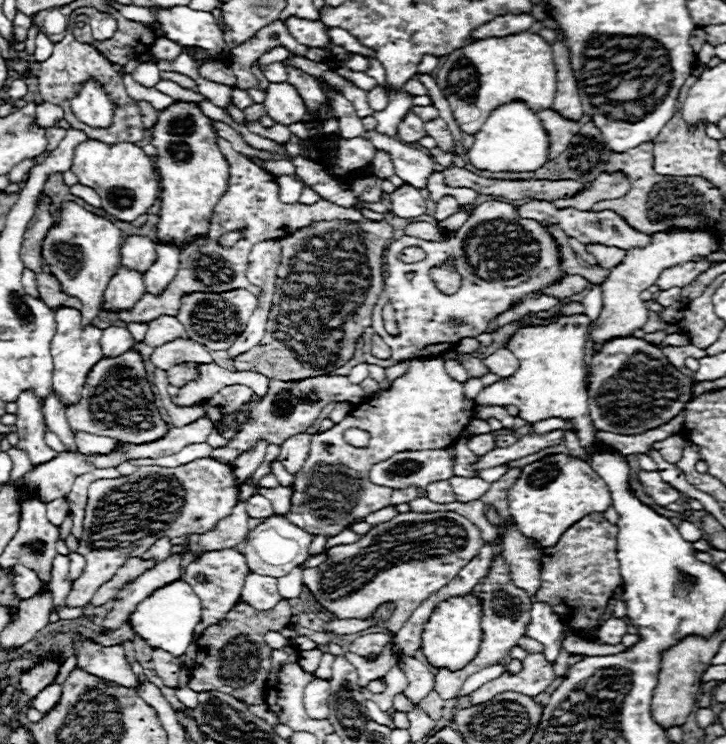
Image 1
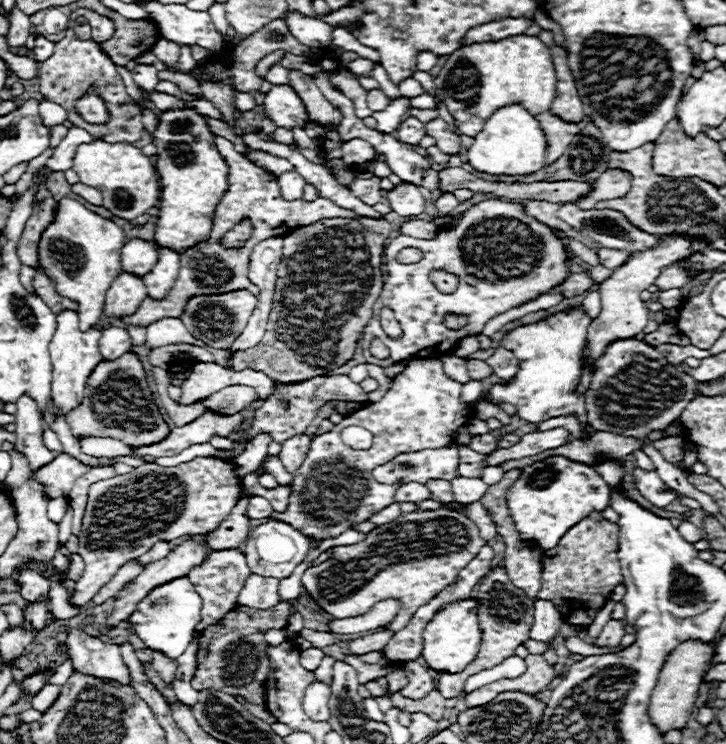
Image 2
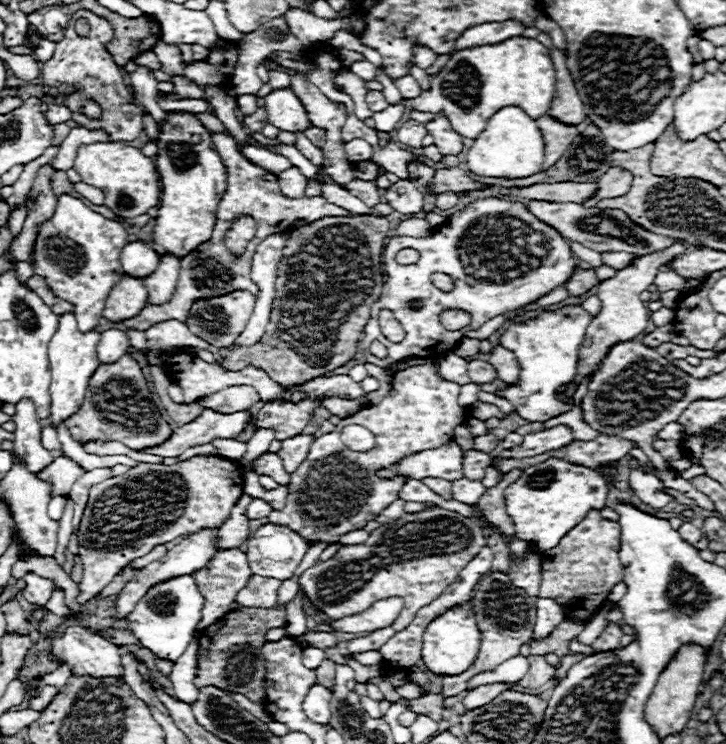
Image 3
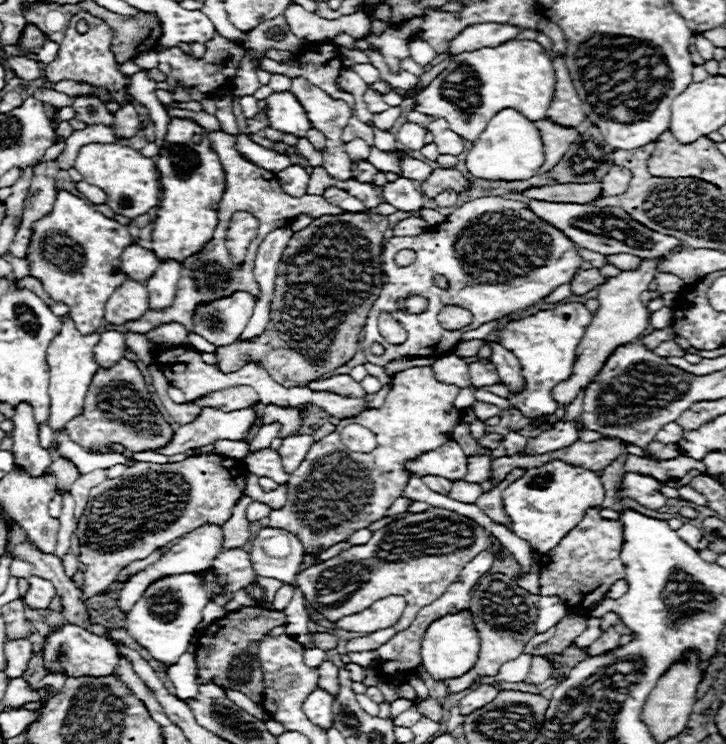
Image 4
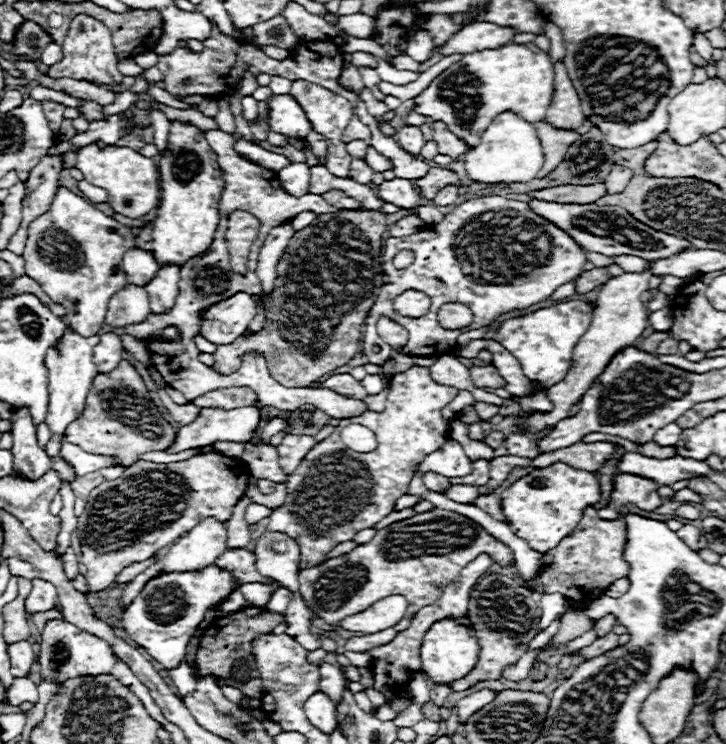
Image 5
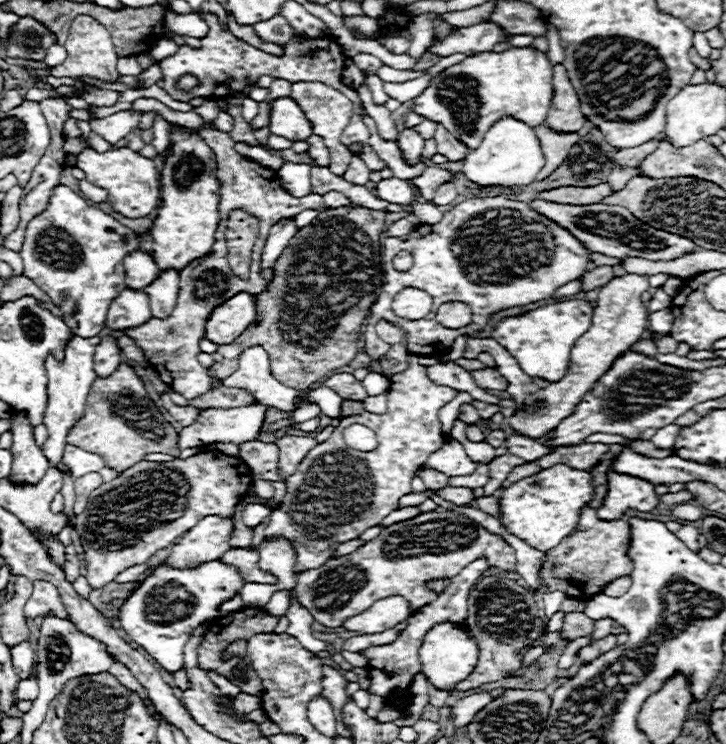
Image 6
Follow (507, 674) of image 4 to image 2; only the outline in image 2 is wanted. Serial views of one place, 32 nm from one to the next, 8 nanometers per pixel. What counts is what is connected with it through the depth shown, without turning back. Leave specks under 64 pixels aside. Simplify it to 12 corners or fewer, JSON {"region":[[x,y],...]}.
{"region":[[512,656],[502,664],[478,672],[466,680],[464,692],[496,682],[518,678],[526,672],[524,658]]}

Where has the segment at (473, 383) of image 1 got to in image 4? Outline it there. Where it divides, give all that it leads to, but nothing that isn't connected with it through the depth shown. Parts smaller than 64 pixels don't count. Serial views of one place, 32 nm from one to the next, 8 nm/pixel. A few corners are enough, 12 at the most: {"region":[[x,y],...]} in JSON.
{"region":[[462,388],[454,406],[458,410],[476,402],[472,388]]}

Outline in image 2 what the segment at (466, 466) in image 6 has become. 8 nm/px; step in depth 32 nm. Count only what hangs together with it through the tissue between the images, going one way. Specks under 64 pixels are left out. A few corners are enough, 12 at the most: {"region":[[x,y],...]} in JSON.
{"region":[[458,444],[374,468],[386,484],[458,478]]}

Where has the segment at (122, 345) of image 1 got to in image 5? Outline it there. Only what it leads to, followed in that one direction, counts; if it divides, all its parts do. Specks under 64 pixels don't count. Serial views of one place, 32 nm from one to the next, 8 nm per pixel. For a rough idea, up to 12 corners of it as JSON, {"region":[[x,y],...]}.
{"region":[[102,334],[94,348],[98,372],[112,372],[122,360],[116,334]]}

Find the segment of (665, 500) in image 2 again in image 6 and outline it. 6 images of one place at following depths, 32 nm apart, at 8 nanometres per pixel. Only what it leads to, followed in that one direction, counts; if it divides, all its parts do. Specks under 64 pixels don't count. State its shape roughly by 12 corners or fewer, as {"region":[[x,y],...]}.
{"region":[[608,472],[608,492],[596,516],[618,520],[626,510],[650,512],[654,484]]}

